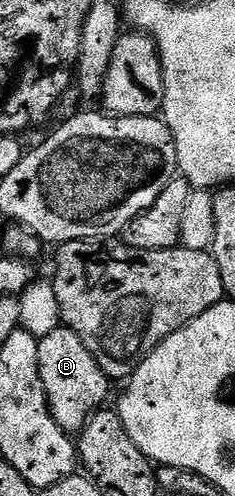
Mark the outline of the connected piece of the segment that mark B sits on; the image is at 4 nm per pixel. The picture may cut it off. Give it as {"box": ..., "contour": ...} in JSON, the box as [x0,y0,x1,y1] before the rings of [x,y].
{"box":[39,327,109,434],"contour":[[[60,327],[39,338],[39,374],[53,419],[64,433],[78,434],[106,402],[109,378],[72,329]]]}

